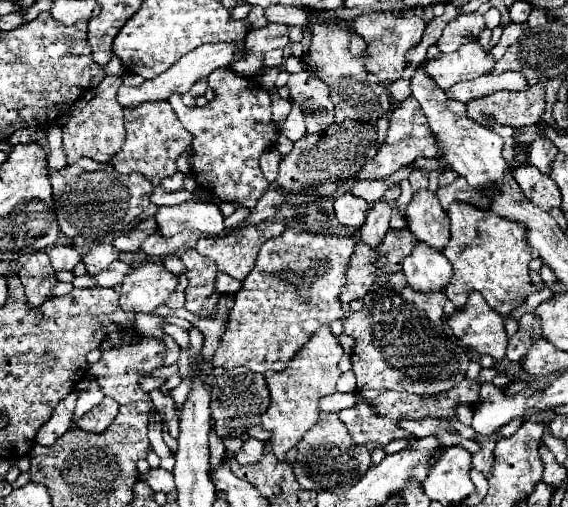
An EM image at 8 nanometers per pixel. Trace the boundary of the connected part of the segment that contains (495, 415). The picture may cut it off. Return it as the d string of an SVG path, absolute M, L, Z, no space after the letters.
M484 382L480 386L480 408L474 410L472 420L472 424L476 424L476 432L490 434L508 424L512 418L526 416L524 404L534 390L538 390L538 384L530 384L524 392L506 398L504 392L496 388L492 382Z

